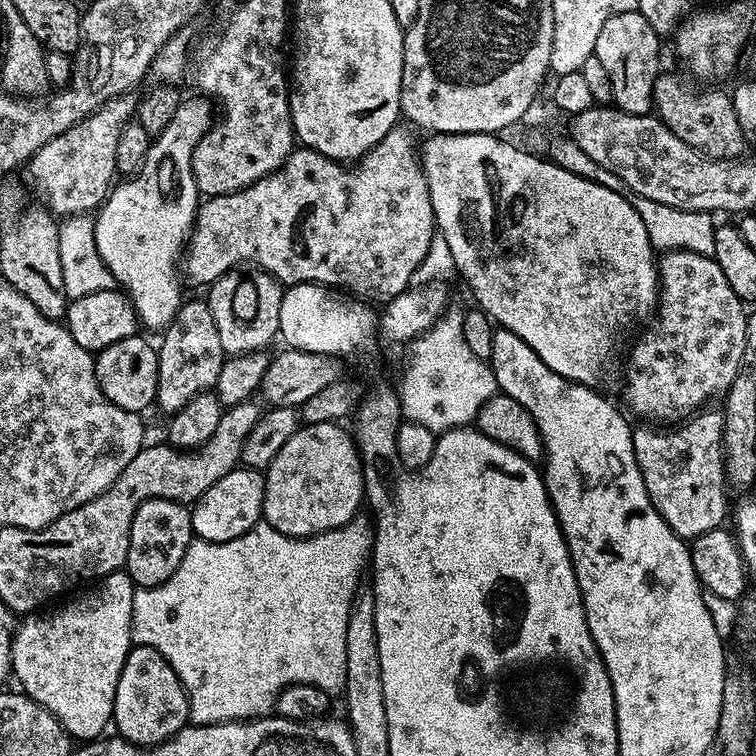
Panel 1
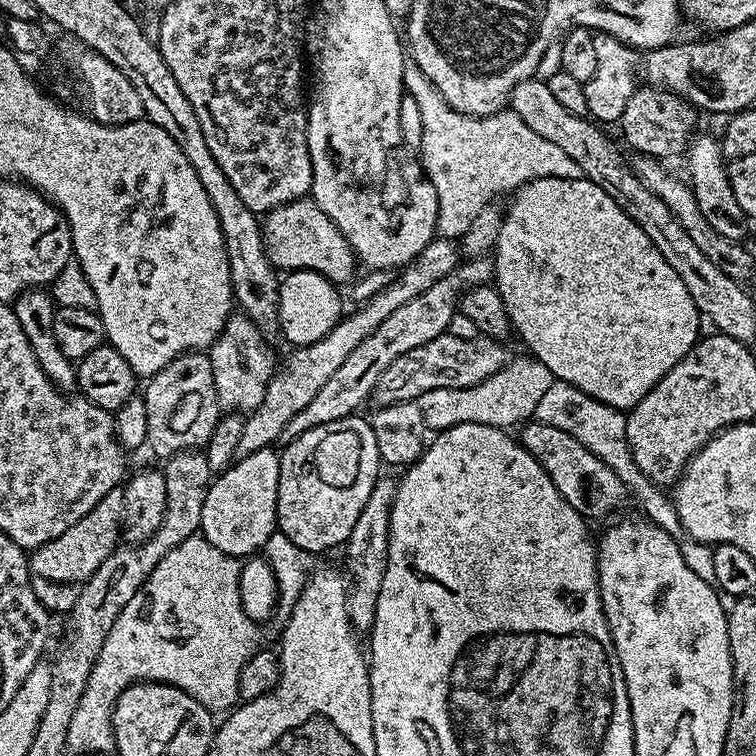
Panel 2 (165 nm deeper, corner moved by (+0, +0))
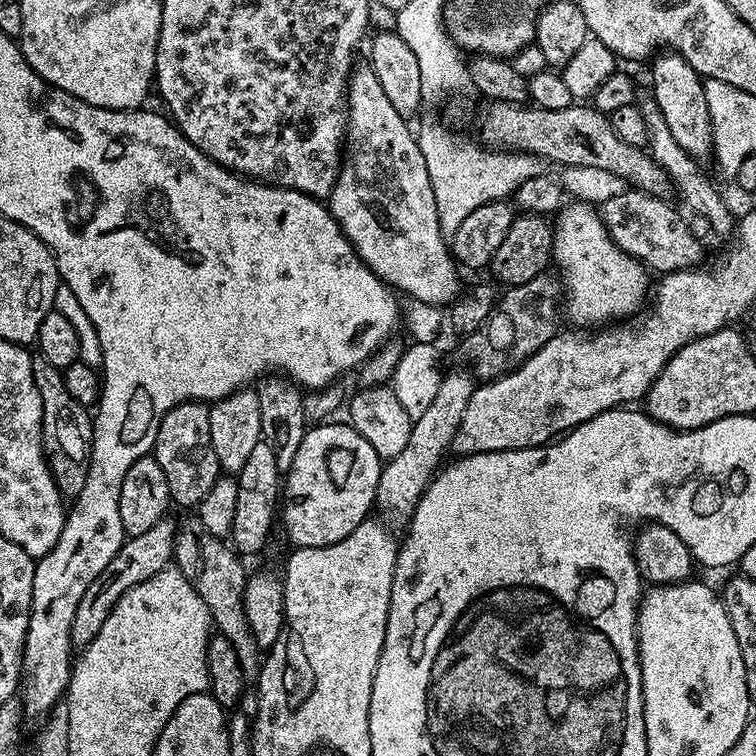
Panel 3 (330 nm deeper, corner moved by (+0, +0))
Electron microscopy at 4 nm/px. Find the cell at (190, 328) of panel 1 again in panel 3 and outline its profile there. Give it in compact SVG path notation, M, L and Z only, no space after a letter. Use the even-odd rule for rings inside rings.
M189 402L171 408L162 418L158 426L158 438L154 455L158 466L162 466L162 474L166 474L166 486L170 486L173 505L181 504L184 508L195 509L210 494L210 486L214 486L222 475L218 457L214 455L214 445L210 443L210 414L209 405L204 402Z

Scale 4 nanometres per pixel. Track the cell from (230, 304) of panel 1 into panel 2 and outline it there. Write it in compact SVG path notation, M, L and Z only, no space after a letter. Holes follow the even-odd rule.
M233 314L224 323L220 337L212 343L210 355L214 370L214 390L221 409L228 414L249 414L262 402L266 386L272 381L274 364L264 345L257 323L247 314Z

